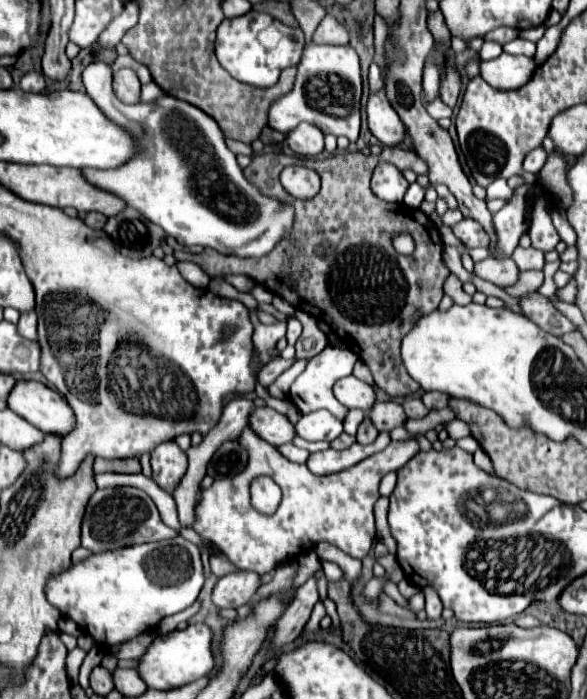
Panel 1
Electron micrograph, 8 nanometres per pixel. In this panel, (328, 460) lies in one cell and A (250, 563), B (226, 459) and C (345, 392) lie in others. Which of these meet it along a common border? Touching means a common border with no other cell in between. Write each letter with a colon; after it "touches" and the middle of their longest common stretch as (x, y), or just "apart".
A: touches (345, 468)
B: apart
C: apart

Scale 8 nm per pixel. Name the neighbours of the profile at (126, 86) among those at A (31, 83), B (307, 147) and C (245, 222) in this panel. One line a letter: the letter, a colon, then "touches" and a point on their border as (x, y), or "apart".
A: apart
B: apart
C: touches (116, 96)

